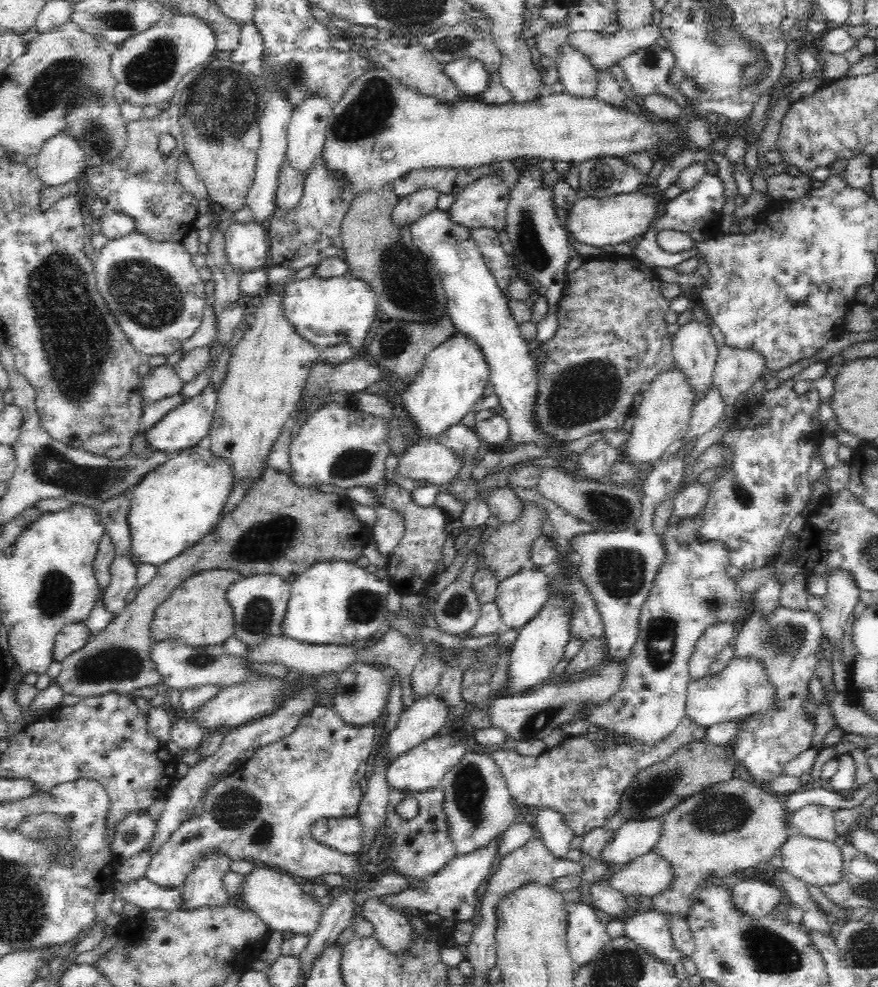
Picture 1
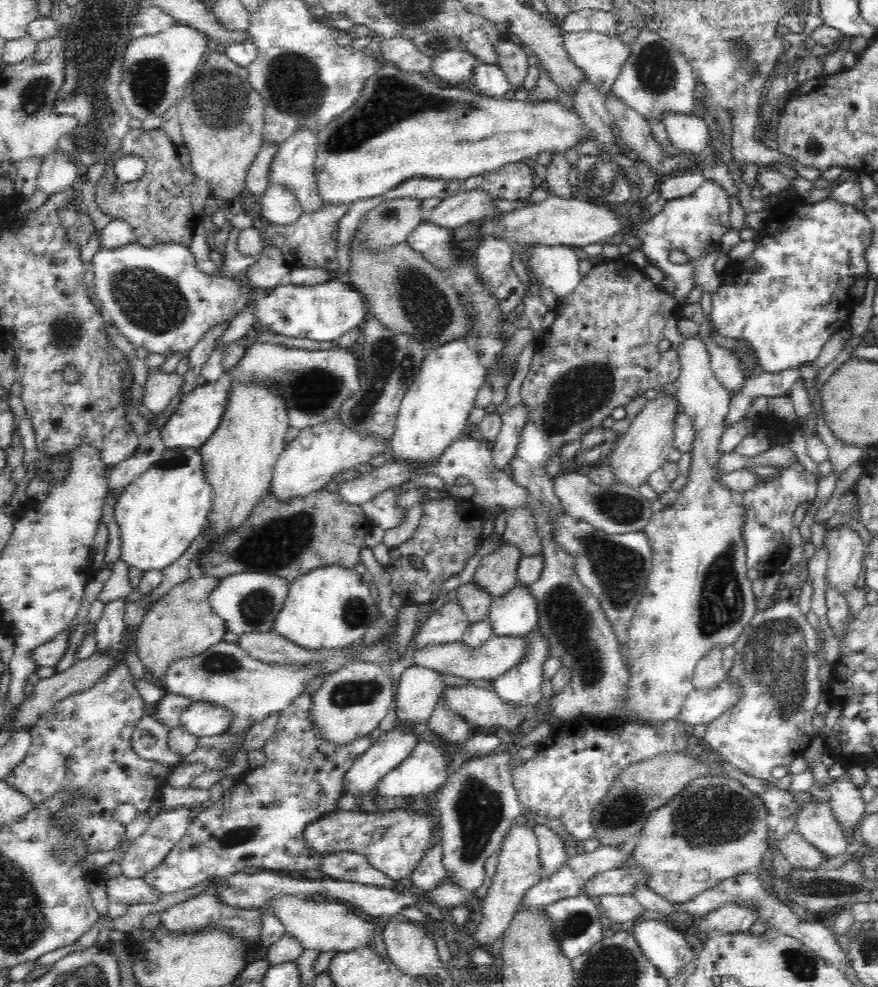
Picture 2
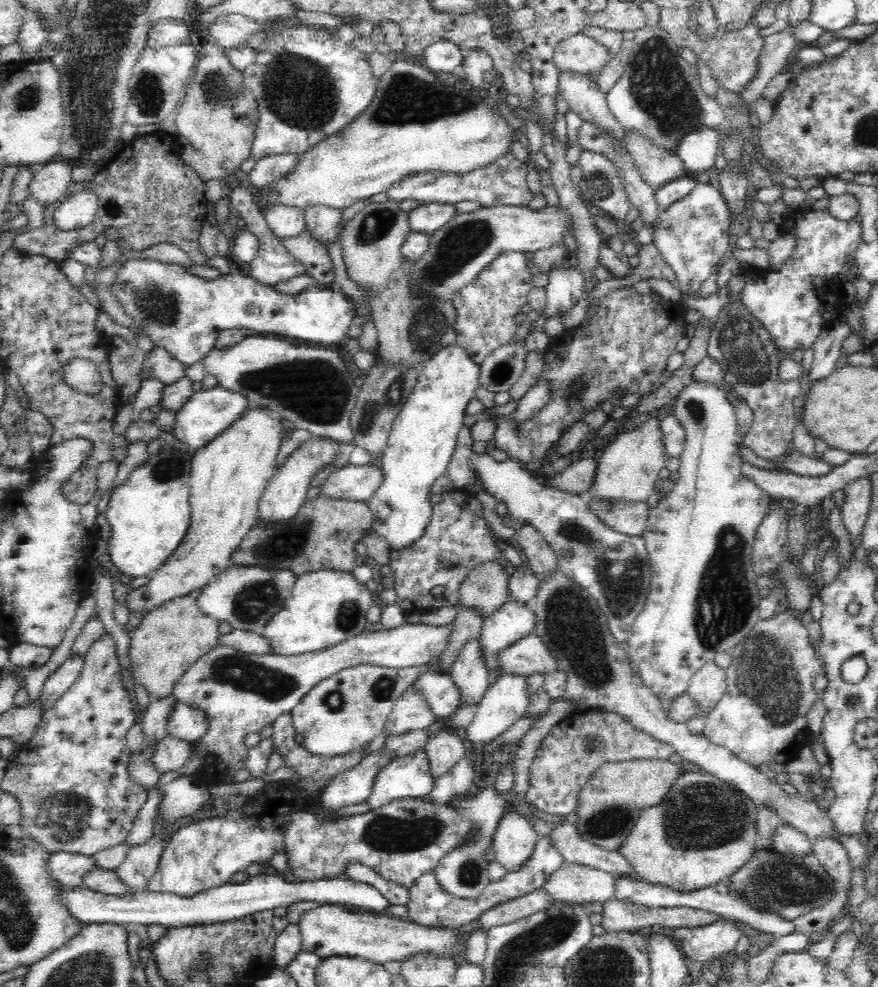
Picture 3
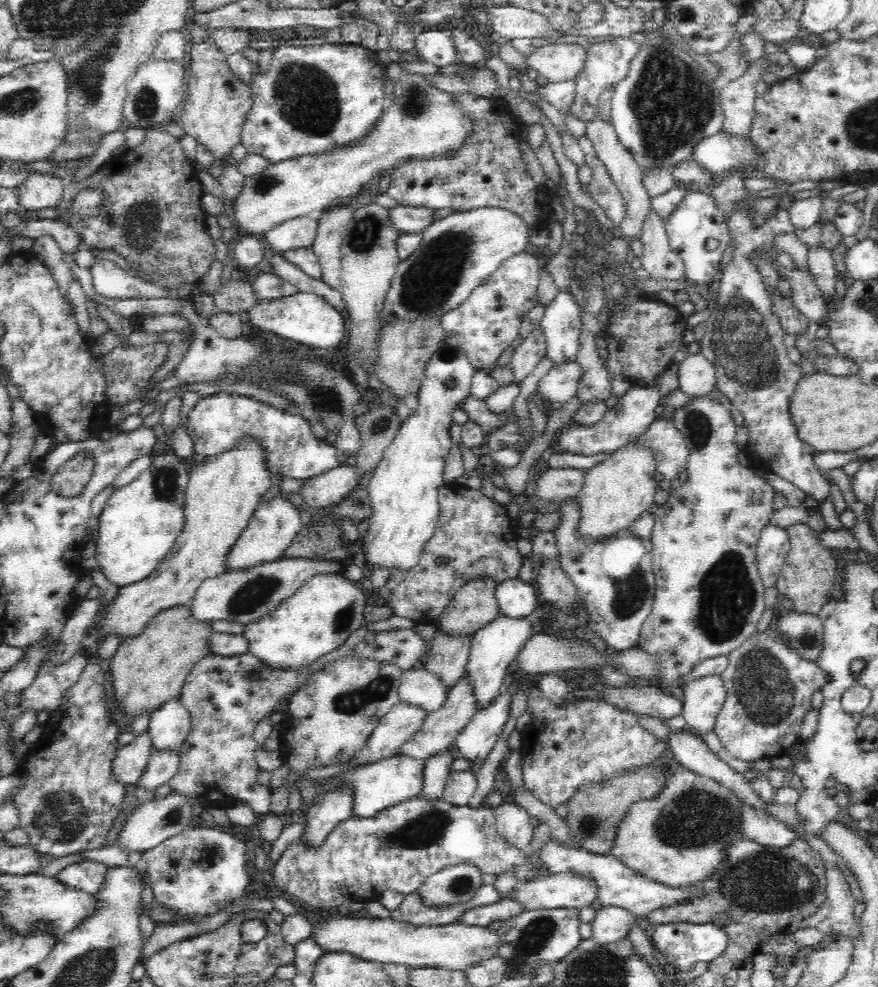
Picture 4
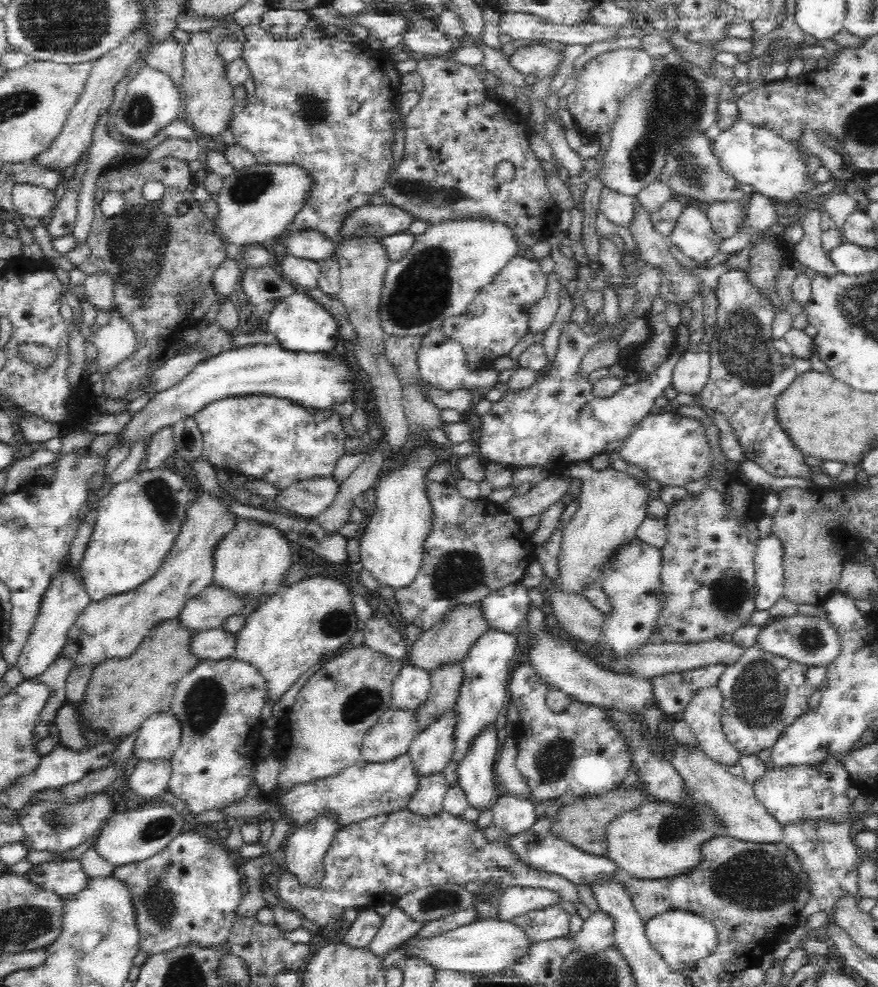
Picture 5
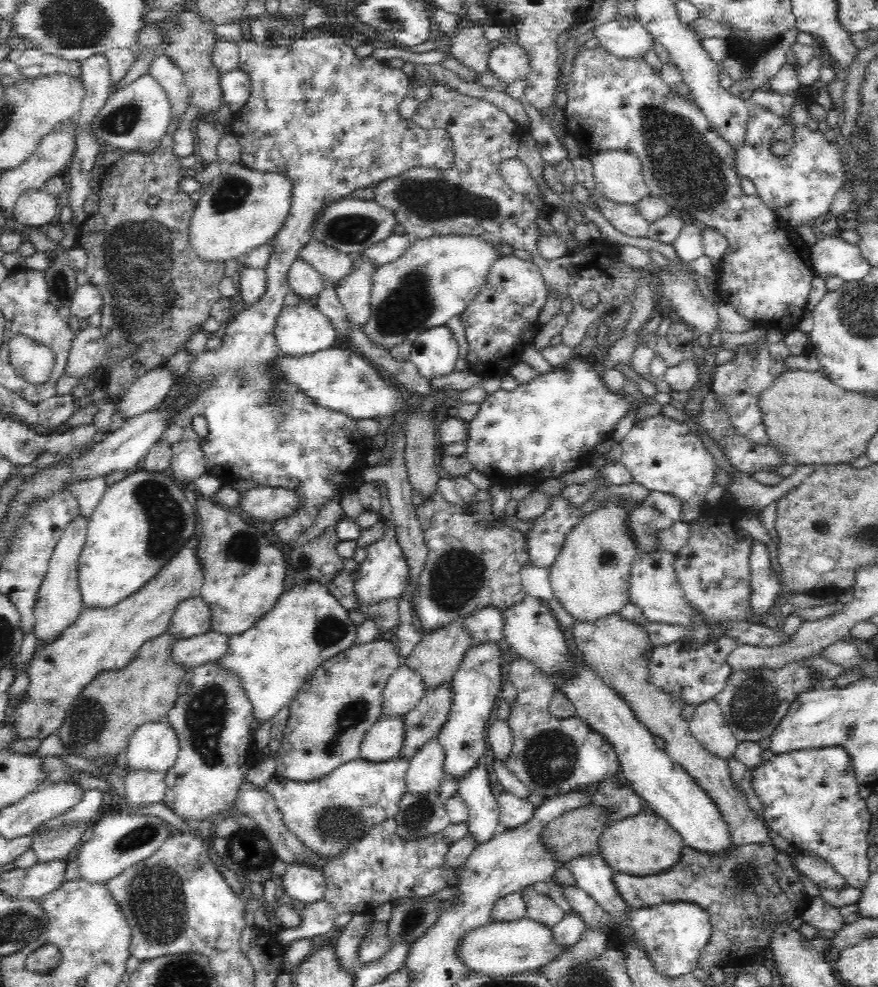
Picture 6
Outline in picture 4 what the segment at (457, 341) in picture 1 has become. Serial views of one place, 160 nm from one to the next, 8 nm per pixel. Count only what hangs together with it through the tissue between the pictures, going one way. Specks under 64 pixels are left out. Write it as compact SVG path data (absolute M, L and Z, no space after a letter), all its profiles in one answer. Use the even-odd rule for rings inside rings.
M446 336L445 343L431 357L418 390L418 396L411 403L412 414L402 422L394 435L390 446L369 474L365 481L372 507L372 514L368 519L369 525L366 536L360 540L364 556L374 567L396 567L398 569L412 568L421 557L424 543L434 534L440 514L438 500L439 489L444 485L443 470L446 458L453 442L450 436L454 425L452 412L458 409L471 396L471 385L477 371L470 365L463 349L453 337Z

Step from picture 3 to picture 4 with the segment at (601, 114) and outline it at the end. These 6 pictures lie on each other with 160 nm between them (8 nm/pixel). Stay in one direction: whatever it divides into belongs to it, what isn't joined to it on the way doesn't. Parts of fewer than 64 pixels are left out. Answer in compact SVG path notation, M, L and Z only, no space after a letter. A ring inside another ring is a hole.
M596 111L595 115L586 123L586 136L589 138L590 143L592 143L592 147L598 158L605 164L612 182L618 187L620 194L625 200L626 216L618 227L619 234L624 234L624 236L630 239L640 240L642 223L651 206L652 199L648 196L646 187L644 186L640 165L636 163L634 155L620 143L613 123L604 120L600 116L600 112Z

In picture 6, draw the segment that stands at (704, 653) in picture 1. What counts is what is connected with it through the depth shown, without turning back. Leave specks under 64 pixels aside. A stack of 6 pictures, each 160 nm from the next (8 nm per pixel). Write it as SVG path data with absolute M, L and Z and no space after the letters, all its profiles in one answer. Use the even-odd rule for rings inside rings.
M715 698L693 708L689 729L702 748L711 755L722 760L730 760L734 756L739 742L725 723L722 709Z

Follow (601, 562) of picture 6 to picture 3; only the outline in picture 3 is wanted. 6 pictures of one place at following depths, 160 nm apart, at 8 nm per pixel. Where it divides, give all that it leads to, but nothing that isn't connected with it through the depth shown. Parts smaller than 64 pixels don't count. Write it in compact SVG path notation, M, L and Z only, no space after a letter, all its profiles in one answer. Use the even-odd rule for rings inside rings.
M648 418L634 430L618 433L612 442L603 446L602 456L596 460L598 470L591 491L594 498L645 501L655 493L655 482L659 479L659 472L666 466L661 421L658 418Z

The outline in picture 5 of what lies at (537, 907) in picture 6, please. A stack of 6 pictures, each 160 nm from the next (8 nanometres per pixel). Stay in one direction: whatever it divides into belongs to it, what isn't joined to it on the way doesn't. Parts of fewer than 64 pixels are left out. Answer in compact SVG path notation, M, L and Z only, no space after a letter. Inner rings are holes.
M555 905L541 910L532 910L524 914L521 920L513 922L513 925L523 930L526 940L530 945L534 945L544 940L562 938L573 940L568 922L570 922L570 914Z

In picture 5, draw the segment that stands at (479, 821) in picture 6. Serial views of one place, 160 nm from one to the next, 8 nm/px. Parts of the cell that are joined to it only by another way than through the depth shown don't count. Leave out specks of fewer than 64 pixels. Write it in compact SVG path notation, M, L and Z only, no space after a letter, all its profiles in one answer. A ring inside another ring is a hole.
M491 722L472 737L465 755L458 763L457 782L466 791L470 805L480 812L492 807L495 798L494 770L498 752L498 730Z

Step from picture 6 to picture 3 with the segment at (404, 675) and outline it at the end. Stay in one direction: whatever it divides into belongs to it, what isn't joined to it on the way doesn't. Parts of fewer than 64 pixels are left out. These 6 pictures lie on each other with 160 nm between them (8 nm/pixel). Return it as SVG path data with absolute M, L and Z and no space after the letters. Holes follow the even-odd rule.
M426 672L422 674L414 683L420 689L420 693L424 695L424 699L428 701L432 713L439 720L444 720L458 712L462 705L462 693L458 685L452 682L450 674L442 672Z

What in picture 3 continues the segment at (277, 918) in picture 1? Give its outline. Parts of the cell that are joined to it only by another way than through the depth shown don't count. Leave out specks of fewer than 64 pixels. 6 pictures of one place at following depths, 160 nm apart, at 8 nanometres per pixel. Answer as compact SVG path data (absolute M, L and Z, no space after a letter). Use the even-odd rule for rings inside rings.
M324 904L300 915L298 925L301 934L301 950L312 952L322 960L332 956L361 957L384 965L387 962L402 962L420 951L442 953L453 959L454 955L465 956L466 943L460 941L458 929L426 927L406 919L387 914L358 914L348 912L342 905Z

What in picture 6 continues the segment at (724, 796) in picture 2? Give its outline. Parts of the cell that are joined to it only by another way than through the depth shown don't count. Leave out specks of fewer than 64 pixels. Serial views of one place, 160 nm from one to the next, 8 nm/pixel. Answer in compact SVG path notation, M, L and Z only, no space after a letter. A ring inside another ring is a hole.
M640 811L631 817L610 823L599 838L601 858L615 875L655 876L676 867L682 861L684 838L660 815Z

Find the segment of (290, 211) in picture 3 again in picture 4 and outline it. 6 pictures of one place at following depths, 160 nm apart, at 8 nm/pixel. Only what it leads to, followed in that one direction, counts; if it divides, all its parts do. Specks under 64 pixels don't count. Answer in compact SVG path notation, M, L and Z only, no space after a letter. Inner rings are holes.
M297 216L270 227L263 241L281 253L300 247L310 247L316 232L315 216Z

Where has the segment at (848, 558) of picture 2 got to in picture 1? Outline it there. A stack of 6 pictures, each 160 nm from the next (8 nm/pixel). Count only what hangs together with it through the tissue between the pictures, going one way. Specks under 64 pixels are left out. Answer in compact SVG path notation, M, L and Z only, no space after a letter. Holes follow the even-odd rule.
M832 572L826 580L826 594L822 596L823 607L817 612L822 636L832 646L832 652L842 650L844 628L850 620L854 606L858 604L859 590L849 574Z

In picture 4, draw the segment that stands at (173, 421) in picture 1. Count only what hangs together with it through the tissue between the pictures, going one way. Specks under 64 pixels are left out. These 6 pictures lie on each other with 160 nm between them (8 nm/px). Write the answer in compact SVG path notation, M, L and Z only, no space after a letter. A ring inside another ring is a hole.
M217 393L203 396L188 412L187 433L193 442L193 451L202 456L229 449L237 440L246 435L258 435L268 451L268 468L282 478L308 480L340 465L335 446L324 439L318 439L310 425L299 415L284 413L264 402L233 393Z

